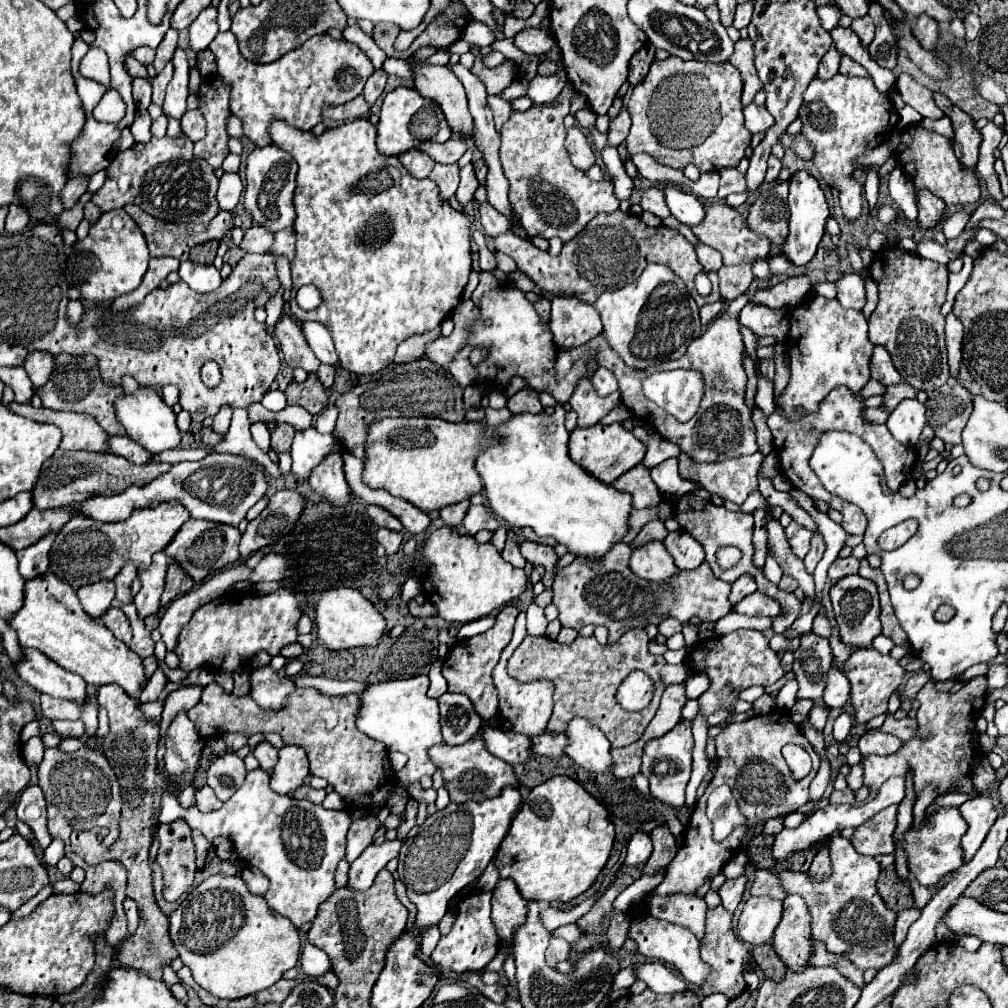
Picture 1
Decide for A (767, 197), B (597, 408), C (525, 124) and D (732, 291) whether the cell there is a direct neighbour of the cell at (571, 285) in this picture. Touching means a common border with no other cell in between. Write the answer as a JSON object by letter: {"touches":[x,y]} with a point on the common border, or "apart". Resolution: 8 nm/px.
{"A":"apart","B":"apart","C":{"touches":[588,222]},"D":{"touches":[718,285]}}

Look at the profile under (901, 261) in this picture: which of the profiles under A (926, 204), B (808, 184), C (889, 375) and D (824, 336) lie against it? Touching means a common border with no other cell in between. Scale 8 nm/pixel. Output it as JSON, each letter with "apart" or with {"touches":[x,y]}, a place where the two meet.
{"A":"apart","B":"apart","C":{"touches":[892,360]},"D":{"touches":[868,335]}}

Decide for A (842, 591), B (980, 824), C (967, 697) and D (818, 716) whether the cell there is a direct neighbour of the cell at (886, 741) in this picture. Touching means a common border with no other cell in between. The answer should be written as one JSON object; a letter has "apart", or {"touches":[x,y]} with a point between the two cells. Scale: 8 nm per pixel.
{"A":"apart","B":"apart","C":{"touches":[883,755]},"D":"apart"}

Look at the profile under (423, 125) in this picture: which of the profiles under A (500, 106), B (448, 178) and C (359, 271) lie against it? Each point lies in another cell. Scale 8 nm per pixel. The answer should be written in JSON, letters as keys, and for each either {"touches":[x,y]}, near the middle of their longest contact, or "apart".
{"A":"apart","B":"apart","C":{"touches":[378,147]}}

